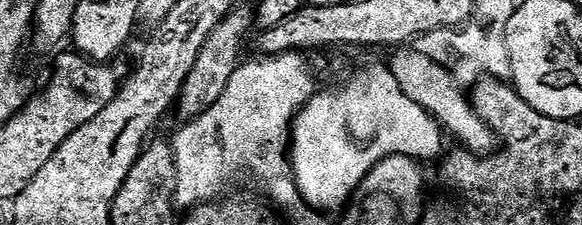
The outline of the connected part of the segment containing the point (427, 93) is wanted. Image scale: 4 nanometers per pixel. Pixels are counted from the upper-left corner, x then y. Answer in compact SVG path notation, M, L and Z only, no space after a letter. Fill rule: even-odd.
M408 50L397 51L397 56L390 62L393 78L401 87L402 94L406 94L410 102L418 102L418 106L426 109L449 137L457 136L467 151L477 154L491 153L497 147L498 138L492 133L488 123L472 109L471 99L465 93L464 96L460 93L459 86L452 81L452 76L448 73L451 71L418 50L404 51Z

